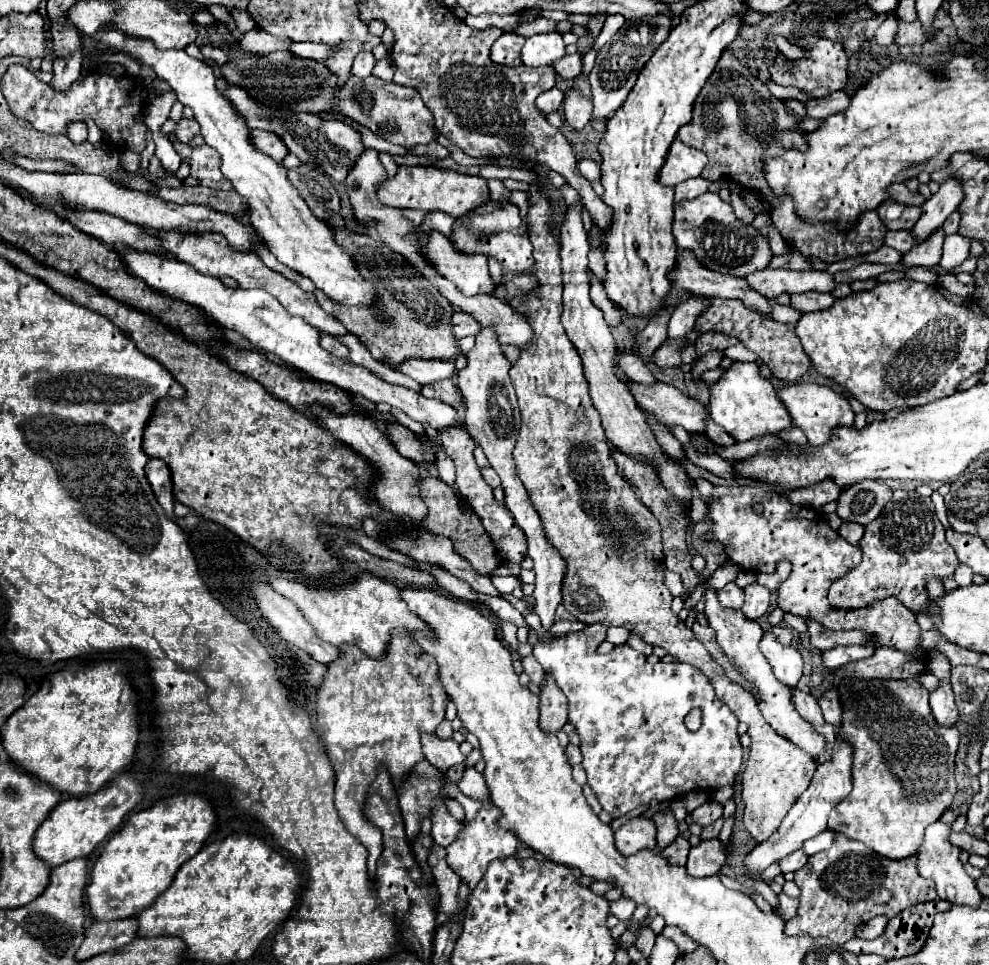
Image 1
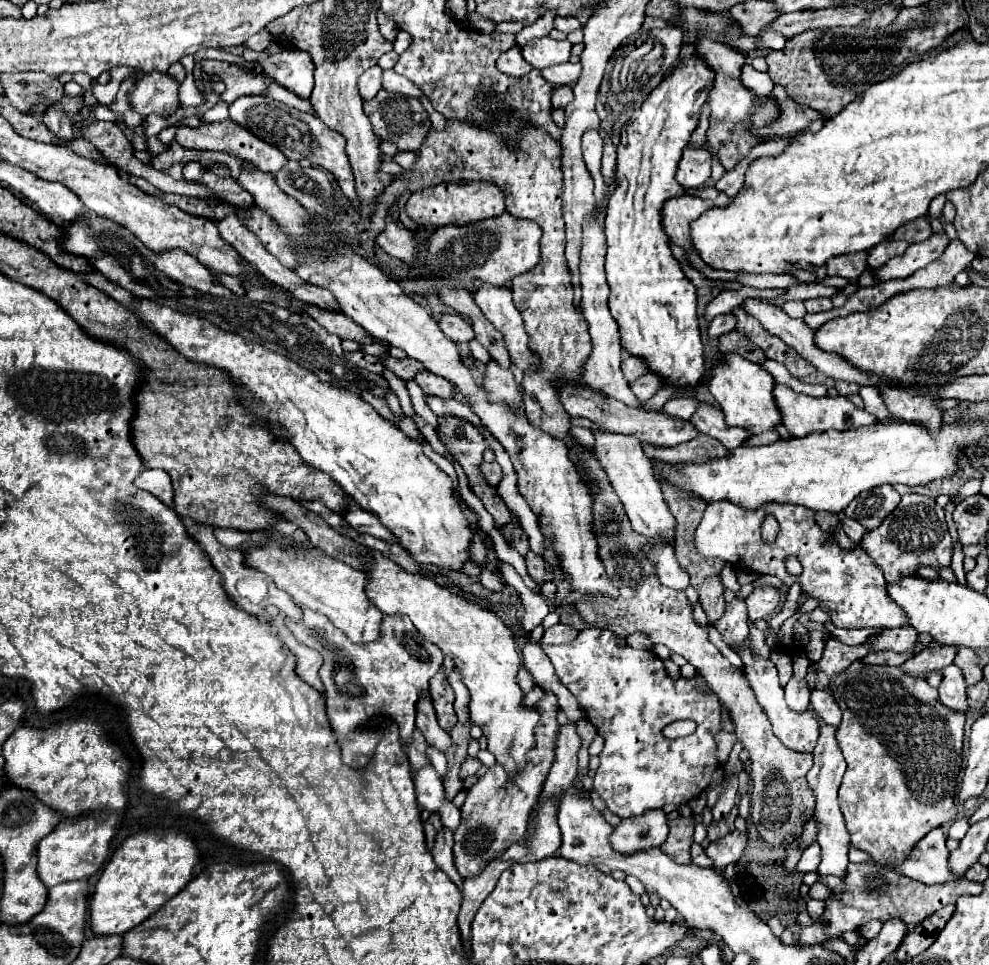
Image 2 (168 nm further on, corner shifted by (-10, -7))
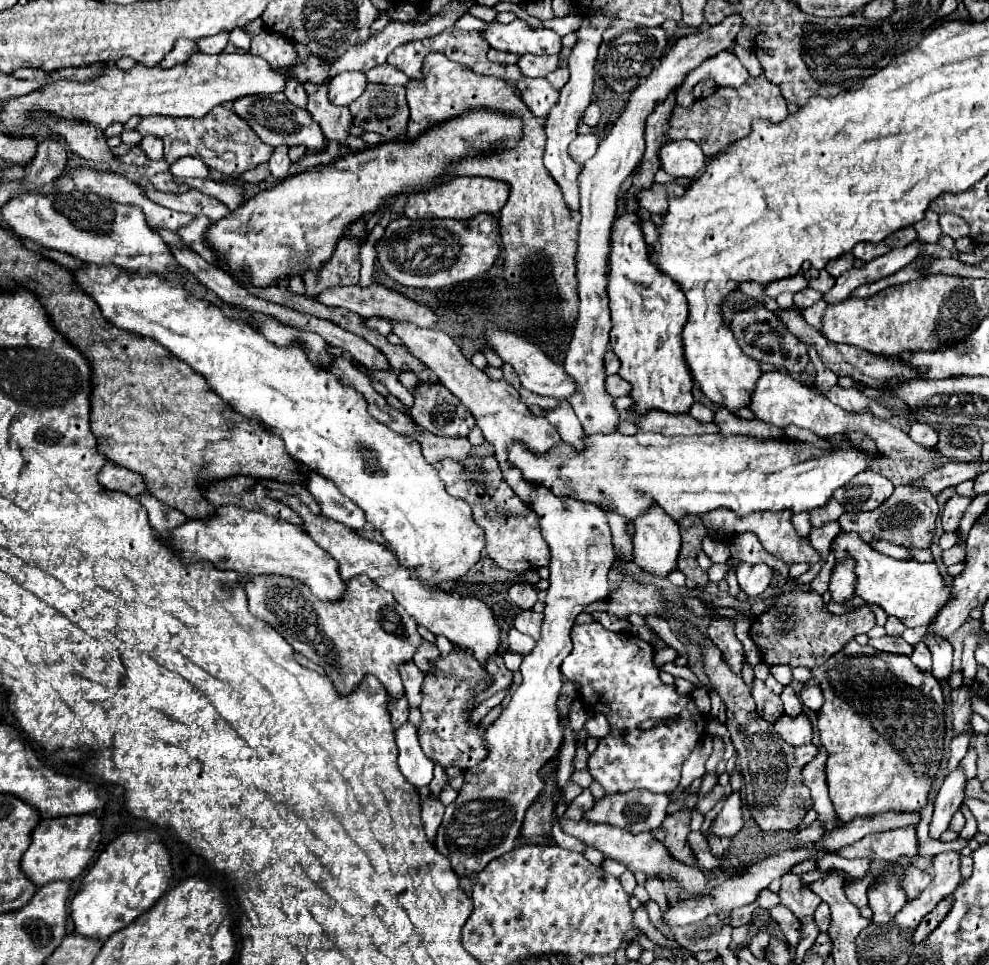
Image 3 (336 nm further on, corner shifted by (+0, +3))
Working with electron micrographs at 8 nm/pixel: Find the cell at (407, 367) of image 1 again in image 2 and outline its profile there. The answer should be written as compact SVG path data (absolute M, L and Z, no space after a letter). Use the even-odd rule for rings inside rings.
M385 357L385 359L383 359L383 365L385 365L387 369L391 369L391 371L393 371L397 377L401 377L403 381L407 381L407 379L415 379L417 373L425 371L423 363L413 361L413 359L409 359L409 357L405 357L405 359Z

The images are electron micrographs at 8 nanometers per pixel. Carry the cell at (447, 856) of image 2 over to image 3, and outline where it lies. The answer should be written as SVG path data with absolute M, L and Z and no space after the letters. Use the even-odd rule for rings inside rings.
M429 795L425 801L423 801L423 809L421 809L421 819L423 819L423 827L425 827L425 833L429 837L429 841L435 841L435 833L441 825L441 819L443 819L443 803L439 801L439 797L435 795Z

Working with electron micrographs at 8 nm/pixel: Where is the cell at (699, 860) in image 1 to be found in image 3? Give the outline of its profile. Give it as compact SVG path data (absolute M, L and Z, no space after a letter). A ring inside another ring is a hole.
M733 791L721 809L721 813L715 817L711 825L711 833L717 837L733 837L741 827L743 827L743 817L741 817L741 791Z

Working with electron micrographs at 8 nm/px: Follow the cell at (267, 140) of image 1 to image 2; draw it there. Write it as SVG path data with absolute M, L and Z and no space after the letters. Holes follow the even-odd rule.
M233 121L205 123L205 125L201 125L199 129L179 127L175 139L177 139L183 147L189 147L189 149L209 149L209 151L225 151L225 153L237 155L239 159L249 161L249 163L253 163L255 167L259 167L261 171L267 171L267 173L277 173L277 171L287 163L287 157L285 157L277 147L265 143L263 139L255 137L251 131L247 131L245 127L241 127L241 125L233 123Z

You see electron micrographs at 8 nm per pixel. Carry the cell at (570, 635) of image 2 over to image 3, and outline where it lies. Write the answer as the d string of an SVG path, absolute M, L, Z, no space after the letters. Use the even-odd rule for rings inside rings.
M533 609L527 611L519 611L515 617L515 629L519 629L525 635L531 635L535 641L539 641L539 631L541 631L541 623L543 623L543 613L535 613Z

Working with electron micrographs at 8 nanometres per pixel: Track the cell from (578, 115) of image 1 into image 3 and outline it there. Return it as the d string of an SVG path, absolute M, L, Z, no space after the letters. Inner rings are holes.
M579 135L571 145L569 145L569 155L577 163L585 163L591 159L597 151L597 137L595 135Z

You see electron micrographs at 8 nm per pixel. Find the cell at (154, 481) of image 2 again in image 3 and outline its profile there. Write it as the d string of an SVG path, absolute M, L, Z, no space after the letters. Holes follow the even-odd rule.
M113 463L103 465L97 479L99 479L101 487L105 487L109 491L123 491L135 499L139 499L139 495L143 495L147 491L143 479L137 473L123 469L119 465L113 465Z

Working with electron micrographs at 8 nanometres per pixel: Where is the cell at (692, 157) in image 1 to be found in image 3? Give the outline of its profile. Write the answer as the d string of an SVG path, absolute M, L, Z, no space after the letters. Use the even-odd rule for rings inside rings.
M669 141L659 151L659 163L671 177L693 179L705 169L705 155L697 143L691 141Z

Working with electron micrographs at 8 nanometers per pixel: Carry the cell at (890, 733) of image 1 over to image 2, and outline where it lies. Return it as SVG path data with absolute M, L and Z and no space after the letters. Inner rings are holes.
M861 661L851 663L845 671L841 671L837 677L831 679L831 691L835 701L839 703L841 711L843 711L843 721L837 729L837 743L843 751L843 757L847 761L847 771L843 775L841 787L839 787L839 805L841 805L841 813L845 817L845 825L847 831L851 835L851 845L857 849L863 849L865 853L869 853L877 863L883 865L901 865L909 853L915 849L915 845L935 827L941 827L943 823L949 823L957 817L959 809L955 805L955 793L957 793L957 775L961 771L961 751L963 751L963 727L965 727L965 715L961 713L953 713L951 709L945 709L945 705L939 703L937 697L937 689L929 687L929 683L921 677L911 677L907 673L903 673L899 667L875 667L875 665L865 665Z

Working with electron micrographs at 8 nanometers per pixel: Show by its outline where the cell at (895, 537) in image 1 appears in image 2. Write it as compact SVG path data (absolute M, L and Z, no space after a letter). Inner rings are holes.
M917 493L903 495L897 509L889 513L889 517L885 517L885 521L877 529L865 535L861 547L883 569L887 583L895 583L903 577L913 577L921 567L949 567L953 555L953 543L947 529L943 507L939 507L935 499Z

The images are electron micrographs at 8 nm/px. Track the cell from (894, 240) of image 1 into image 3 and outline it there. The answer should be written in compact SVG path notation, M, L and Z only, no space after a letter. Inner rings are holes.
M859 243L859 245L855 245L853 255L855 255L855 259L861 259L861 261L867 263L867 261L873 261L873 259L885 255L887 251L889 251L889 247L885 243L877 243L877 245L873 245L873 243Z

